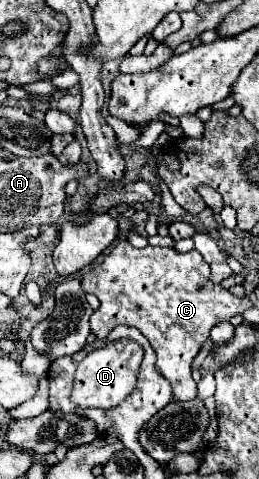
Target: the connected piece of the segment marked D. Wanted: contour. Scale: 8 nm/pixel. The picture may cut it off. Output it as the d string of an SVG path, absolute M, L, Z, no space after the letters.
M130 339L110 341L104 347L90 351L74 373L71 400L78 407L110 409L110 407L118 405L118 401L126 399L134 391L136 373L138 373L138 365L142 361L142 355L144 355L142 347Z

